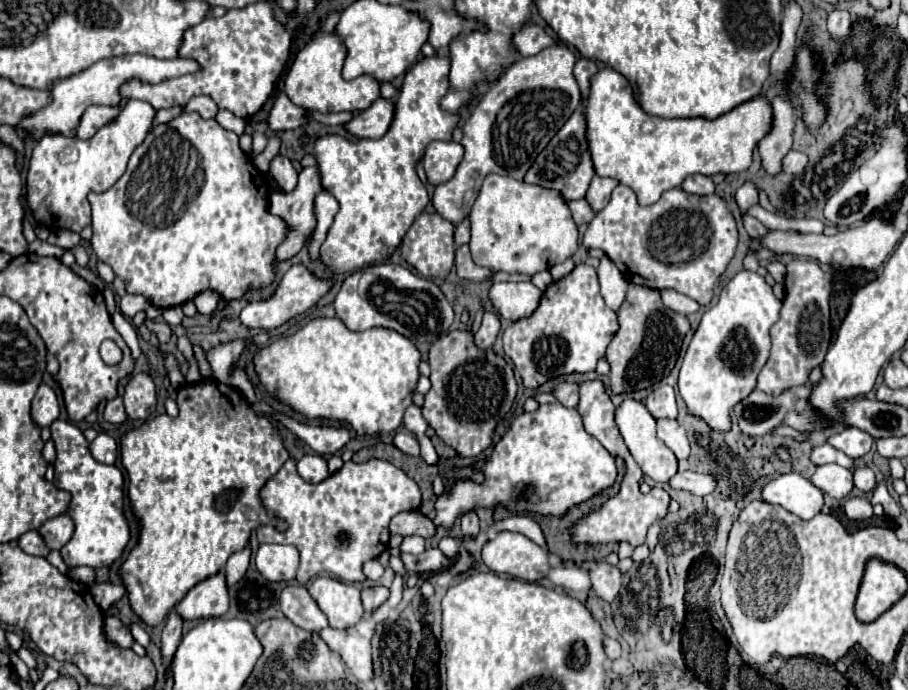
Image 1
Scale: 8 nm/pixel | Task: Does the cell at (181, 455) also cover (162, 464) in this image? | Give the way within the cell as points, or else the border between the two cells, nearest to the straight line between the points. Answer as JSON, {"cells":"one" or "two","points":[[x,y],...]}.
{"cells":"one","points":[[162,460]]}

